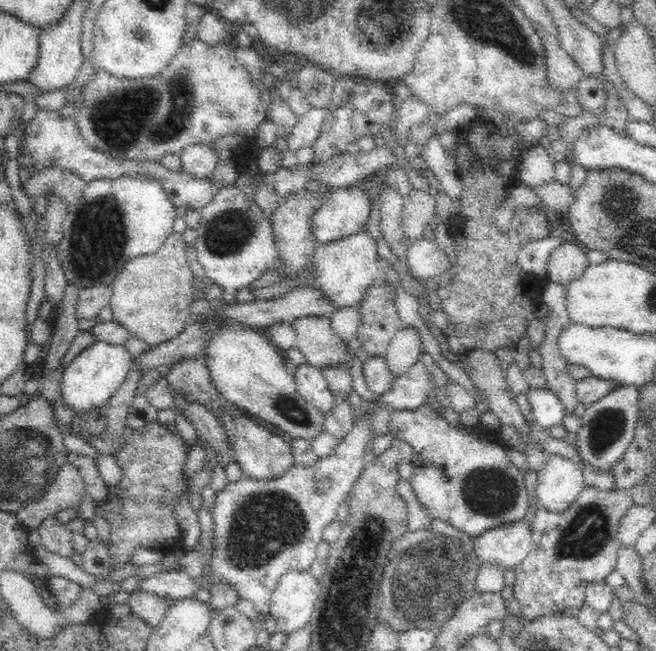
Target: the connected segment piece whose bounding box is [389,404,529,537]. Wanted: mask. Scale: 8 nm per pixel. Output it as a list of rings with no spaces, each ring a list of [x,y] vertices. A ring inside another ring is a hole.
[[[424,404],[416,410],[393,410],[389,424],[390,435],[408,443],[415,450],[415,459],[410,464],[413,468],[411,485],[426,512],[433,519],[445,520],[450,526],[471,537],[480,536],[502,525],[522,521],[529,508],[525,473],[506,458],[506,452],[500,446],[488,440],[488,432],[484,432],[486,437],[482,437],[477,428],[482,427],[478,425],[455,430],[444,417],[438,416],[431,404]]]

